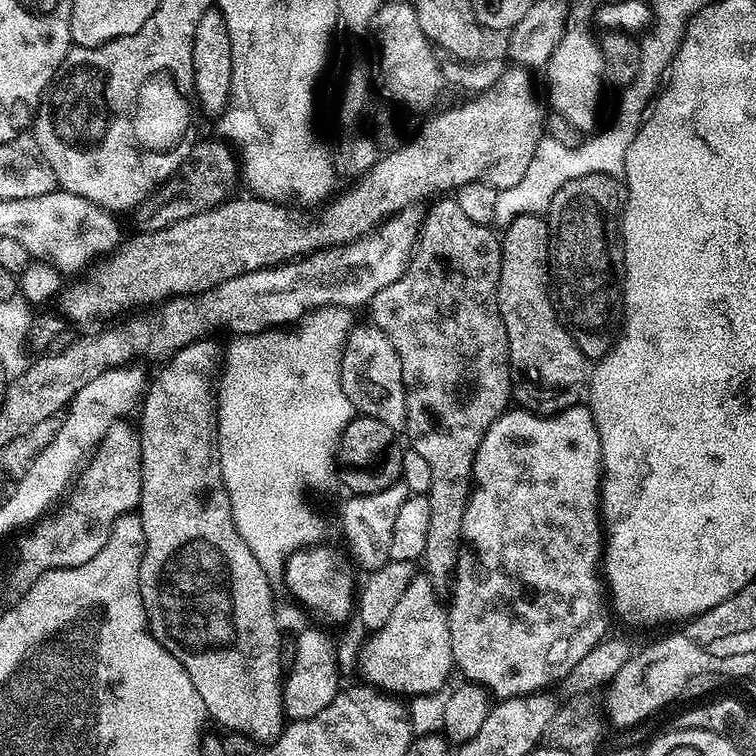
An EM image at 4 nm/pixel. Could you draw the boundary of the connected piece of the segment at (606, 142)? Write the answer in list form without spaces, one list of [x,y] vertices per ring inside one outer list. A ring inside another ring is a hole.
[[[668,50],[666,52],[641,51],[638,74],[634,74],[631,82],[621,91],[624,93],[620,96],[620,113],[616,116],[616,124],[610,125],[605,132],[597,131],[589,135],[576,149],[567,149],[554,138],[545,135],[544,139],[538,142],[538,150],[534,150],[534,158],[530,158],[530,166],[527,167],[526,174],[522,174],[522,179],[514,186],[499,189],[498,202],[494,202],[492,224],[506,226],[519,216],[547,213],[554,194],[558,194],[558,190],[562,190],[562,186],[566,186],[566,182],[571,180],[580,182],[583,181],[583,176],[592,175],[623,177],[626,150],[630,150],[630,142],[634,142],[640,125],[644,122],[646,106],[653,103],[671,60],[672,52]]]

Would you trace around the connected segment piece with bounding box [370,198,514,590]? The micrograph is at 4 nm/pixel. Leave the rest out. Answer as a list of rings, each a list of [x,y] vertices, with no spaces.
[[[440,198],[436,202],[437,204],[429,212],[425,211],[423,213],[422,223],[419,225],[418,235],[415,240],[414,251],[411,254],[411,259],[408,261],[405,272],[396,281],[386,286],[385,289],[378,290],[374,294],[370,301],[370,309],[372,308],[371,323],[384,331],[386,338],[390,338],[390,342],[402,362],[402,378],[404,379],[404,393],[406,394],[406,418],[408,419],[406,425],[407,443],[418,454],[422,454],[422,458],[426,458],[426,463],[430,466],[430,490],[426,493],[430,502],[430,531],[426,534],[426,550],[422,557],[422,564],[428,567],[426,575],[432,585],[437,590],[444,590],[444,587],[446,587],[445,589],[449,587],[450,581],[453,579],[456,571],[456,561],[460,559],[462,551],[462,518],[466,514],[470,489],[474,484],[472,467],[474,466],[476,451],[486,434],[486,430],[490,430],[492,423],[501,414],[509,411],[510,401],[512,400],[514,373],[508,363],[506,326],[502,322],[502,314],[498,306],[498,298],[496,297],[496,291],[500,285],[501,237],[497,233],[495,236],[491,232],[493,229],[489,225],[470,222],[470,218],[466,218],[466,214],[462,214],[462,206],[458,206],[455,198]]]

